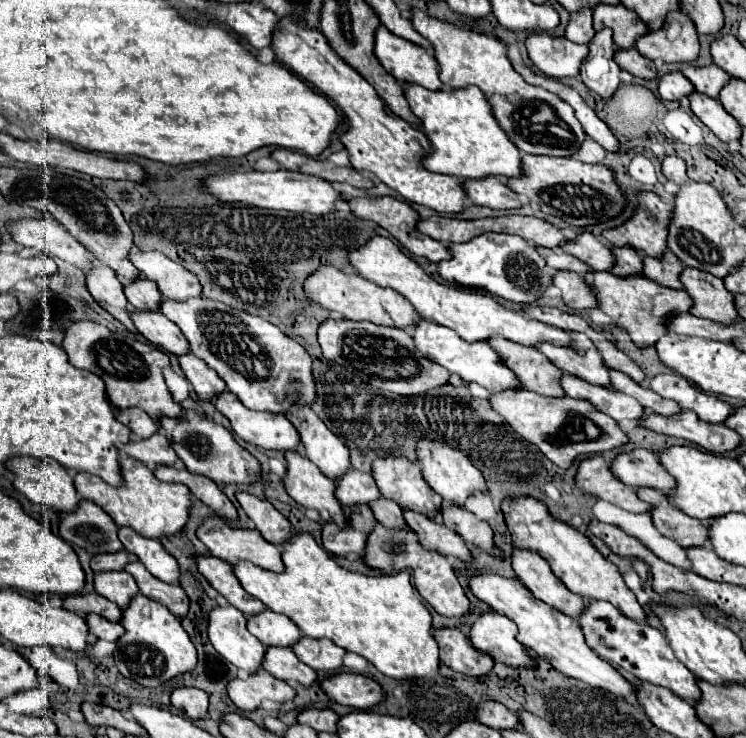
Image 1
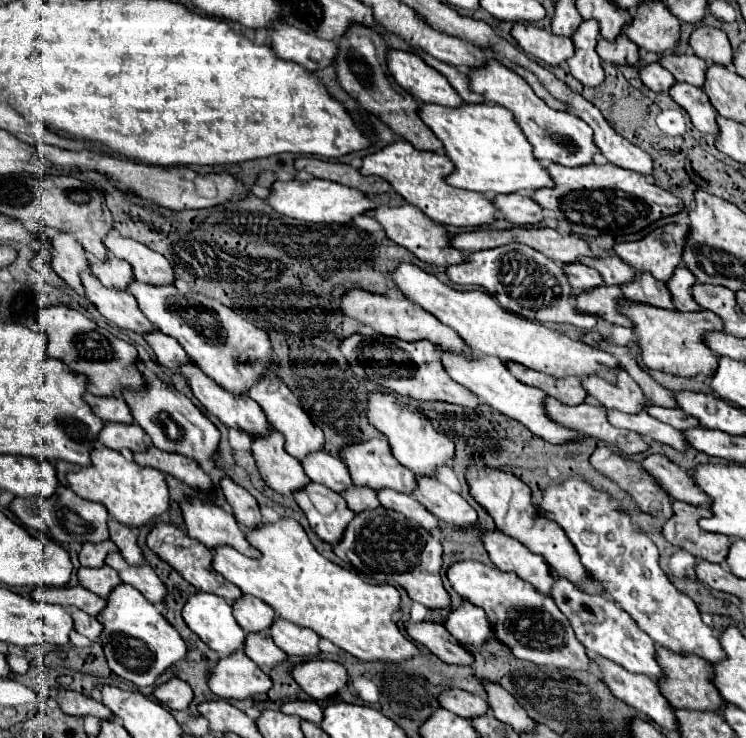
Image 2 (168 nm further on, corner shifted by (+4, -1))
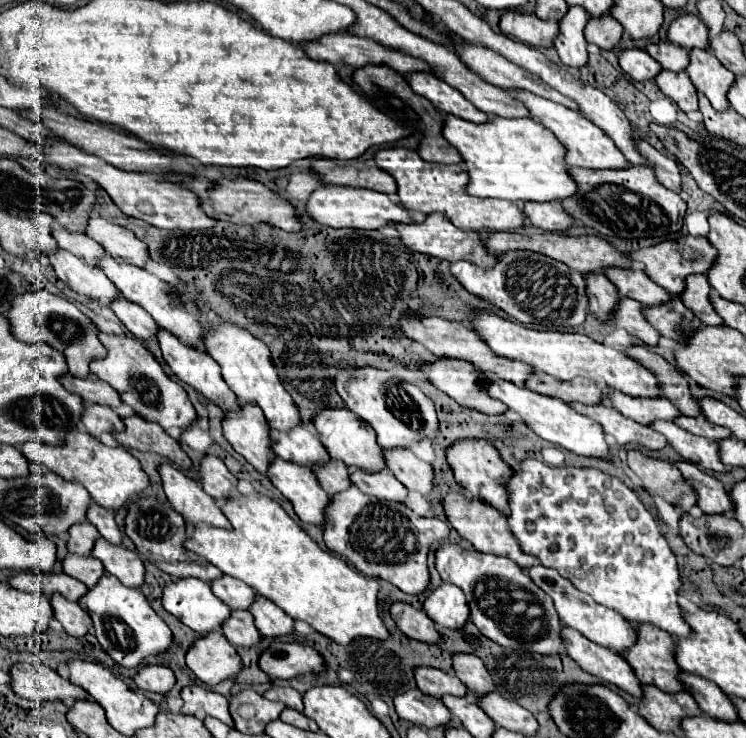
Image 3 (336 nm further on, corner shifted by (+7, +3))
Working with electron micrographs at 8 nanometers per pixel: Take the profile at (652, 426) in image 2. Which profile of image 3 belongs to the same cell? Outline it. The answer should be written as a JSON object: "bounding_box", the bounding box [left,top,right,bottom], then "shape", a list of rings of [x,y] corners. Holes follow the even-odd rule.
{"bounding_box":[651,422,729,472],"shape":[[[655,422],[651,426],[653,430],[659,430],[663,436],[667,436],[669,444],[687,460],[703,470],[713,472],[729,472],[729,468],[719,458],[719,446],[715,440],[707,440],[701,436],[695,436],[691,432],[685,432],[675,422]]]}

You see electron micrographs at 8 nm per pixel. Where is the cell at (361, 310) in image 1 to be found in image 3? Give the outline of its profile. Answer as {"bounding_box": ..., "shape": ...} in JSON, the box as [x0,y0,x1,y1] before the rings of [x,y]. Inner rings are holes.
{"bounding_box":[401,318,533,386],"shape":[[[403,318],[401,322],[401,330],[405,332],[405,336],[409,336],[415,342],[421,342],[431,354],[435,354],[437,358],[455,358],[455,360],[467,360],[475,366],[479,366],[479,370],[483,374],[487,374],[489,378],[495,380],[507,380],[513,382],[517,386],[525,386],[527,378],[533,374],[533,368],[527,366],[525,362],[519,360],[509,360],[503,356],[497,356],[487,344],[485,340],[471,328],[467,328],[461,322],[449,322],[443,318]]]}

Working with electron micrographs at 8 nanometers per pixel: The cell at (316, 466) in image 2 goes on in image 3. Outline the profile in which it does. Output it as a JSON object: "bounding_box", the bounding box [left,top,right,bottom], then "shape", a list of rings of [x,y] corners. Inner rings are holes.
{"bounding_box":[269,426,329,466],"shape":[[[295,426],[287,432],[271,430],[269,438],[273,452],[283,460],[311,466],[315,462],[327,462],[329,458],[327,450],[323,450],[323,444],[303,426]]]}

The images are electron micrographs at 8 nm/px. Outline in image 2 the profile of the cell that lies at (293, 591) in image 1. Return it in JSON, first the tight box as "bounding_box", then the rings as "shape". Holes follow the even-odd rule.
{"bounding_box":[212,518,420,662],"shape":[[[292,518],[262,524],[258,530],[246,530],[246,534],[248,542],[262,552],[260,560],[238,554],[230,546],[218,546],[212,560],[214,570],[244,594],[260,598],[284,620],[314,630],[364,662],[404,662],[420,654],[416,642],[404,636],[392,620],[394,612],[400,610],[398,588],[368,584],[356,572],[326,560],[316,552],[304,528]]]}

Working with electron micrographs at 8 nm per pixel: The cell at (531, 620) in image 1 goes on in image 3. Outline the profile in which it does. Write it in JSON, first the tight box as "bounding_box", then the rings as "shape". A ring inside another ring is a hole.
{"bounding_box":[435,542,563,656],"shape":[[[445,542],[435,550],[435,566],[443,582],[451,582],[465,592],[471,608],[471,622],[503,648],[531,650],[545,656],[563,652],[559,638],[561,620],[551,598],[539,590],[527,574],[509,558],[477,552],[471,544]]]}

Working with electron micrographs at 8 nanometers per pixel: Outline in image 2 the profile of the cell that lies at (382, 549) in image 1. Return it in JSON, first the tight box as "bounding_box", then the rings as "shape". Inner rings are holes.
{"bounding_box":[334,508,450,610],"shape":[[[378,508],[356,514],[354,522],[346,528],[342,542],[334,546],[334,554],[352,564],[358,572],[374,578],[378,584],[402,586],[414,602],[420,602],[426,608],[436,610],[450,606],[450,594],[446,592],[440,576],[442,546],[438,538],[394,510]]]}

